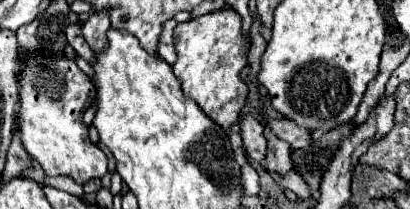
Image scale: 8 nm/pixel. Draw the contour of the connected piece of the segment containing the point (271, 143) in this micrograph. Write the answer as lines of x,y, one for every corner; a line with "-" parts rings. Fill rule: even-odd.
266,128
264,136
268,138
268,154
266,154
266,170
270,174
278,174
278,176
286,176
292,170
292,162
290,162
290,146
284,144
282,140
274,138
274,134

